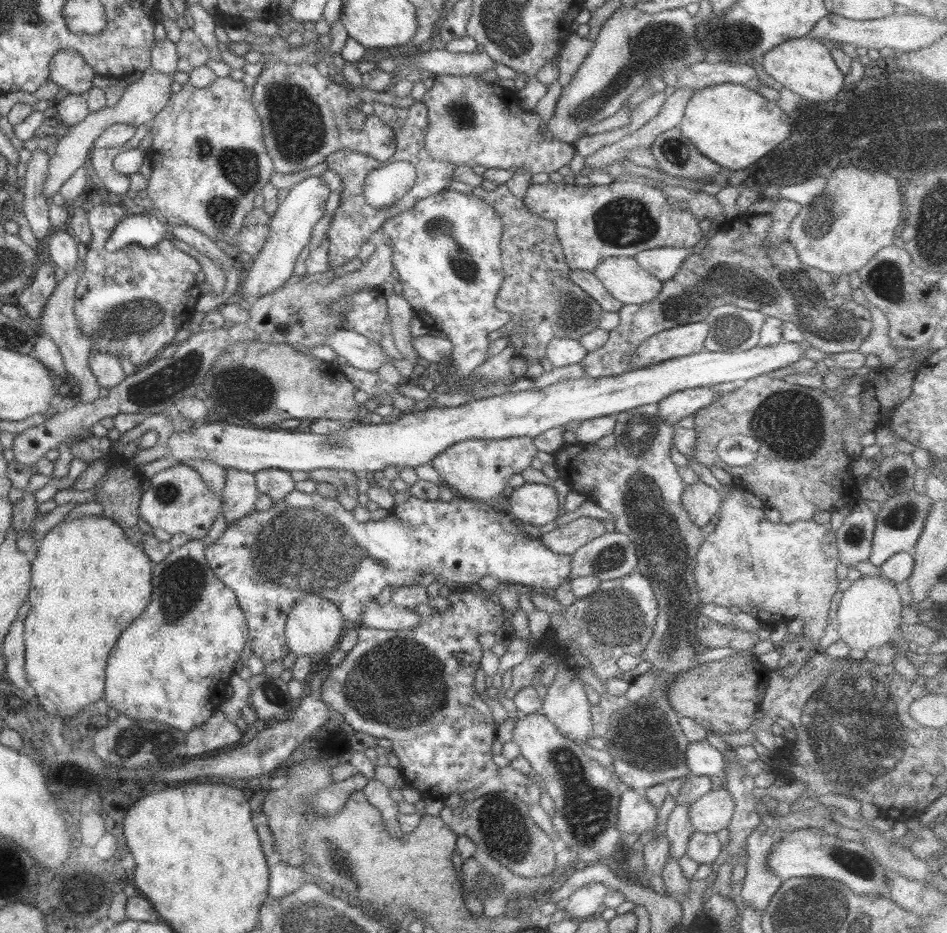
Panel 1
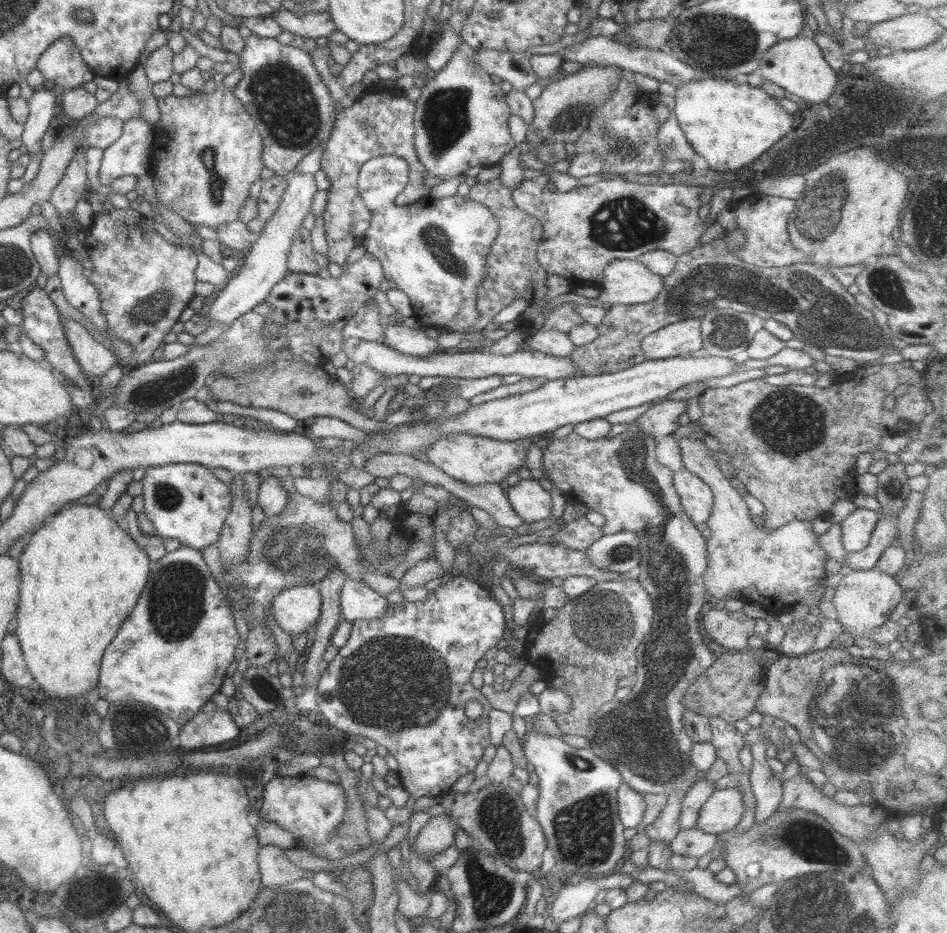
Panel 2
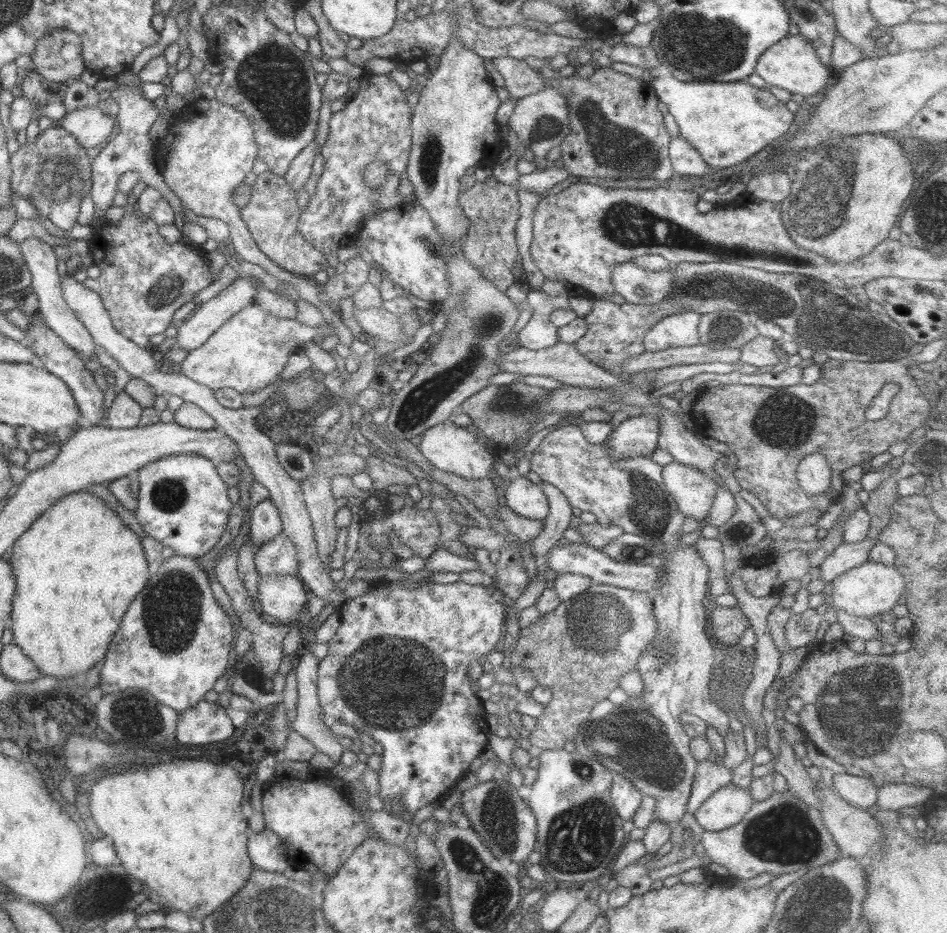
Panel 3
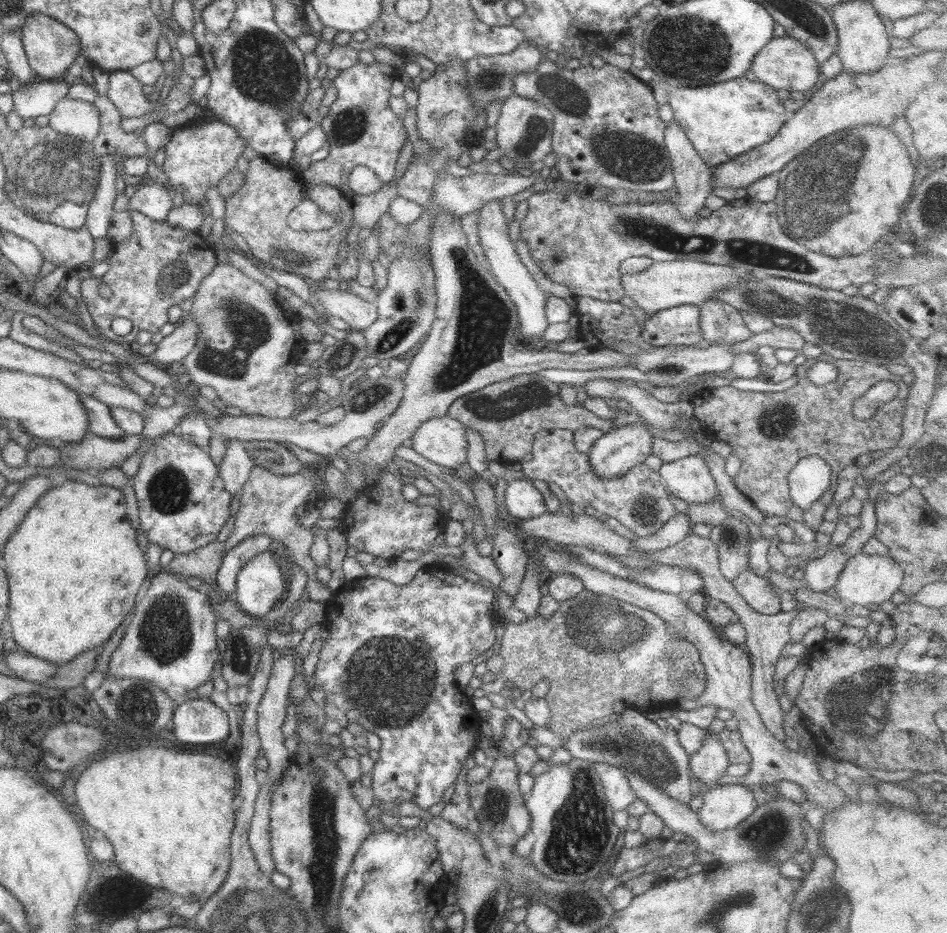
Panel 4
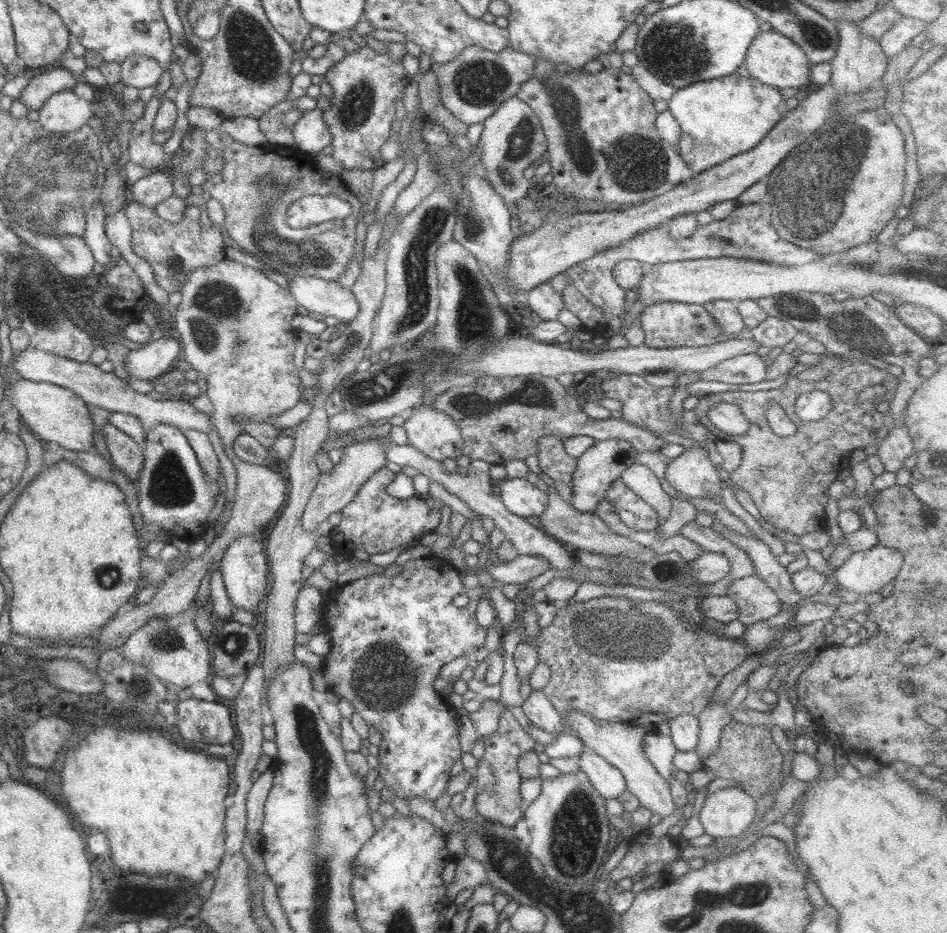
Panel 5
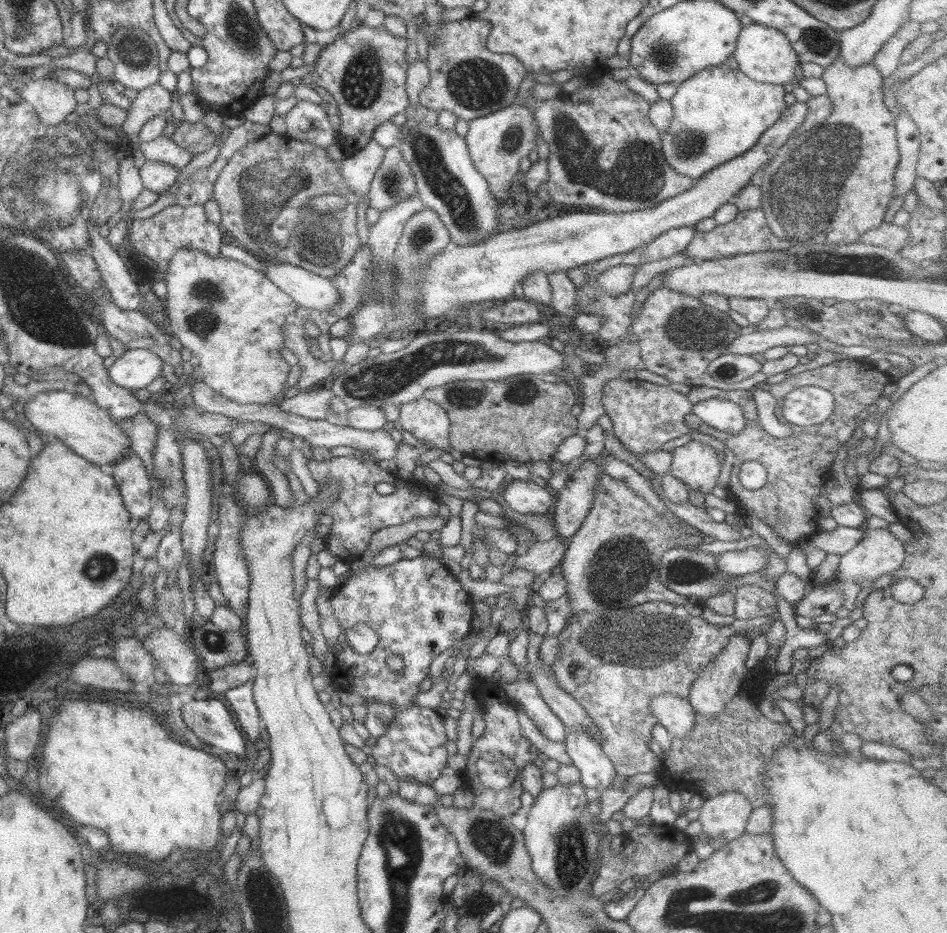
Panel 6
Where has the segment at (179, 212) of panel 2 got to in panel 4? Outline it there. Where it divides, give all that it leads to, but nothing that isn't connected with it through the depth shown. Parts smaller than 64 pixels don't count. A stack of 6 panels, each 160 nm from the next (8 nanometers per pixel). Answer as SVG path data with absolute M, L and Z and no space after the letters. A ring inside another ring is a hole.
M205 113L199 120L182 129L173 129L167 144L163 147L164 161L161 168L168 186L182 194L185 204L198 205L205 202L205 191L217 183L225 174L236 168L236 160L241 156L246 144L228 124L213 115Z

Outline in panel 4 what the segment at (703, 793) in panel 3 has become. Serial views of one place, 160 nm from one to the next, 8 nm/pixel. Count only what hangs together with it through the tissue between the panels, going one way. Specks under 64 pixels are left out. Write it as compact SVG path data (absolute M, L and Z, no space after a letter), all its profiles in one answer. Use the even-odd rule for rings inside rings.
M705 732L702 745L689 756L688 767L690 774L700 784L702 794L705 788L714 787L715 780L719 780L729 766L728 758L722 744L719 744L717 736L710 736Z

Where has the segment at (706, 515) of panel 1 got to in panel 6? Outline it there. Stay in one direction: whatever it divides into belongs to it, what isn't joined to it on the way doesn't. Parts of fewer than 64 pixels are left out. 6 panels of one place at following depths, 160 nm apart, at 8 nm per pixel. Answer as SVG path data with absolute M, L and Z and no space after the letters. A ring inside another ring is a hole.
M690 440L671 451L669 475L688 490L711 495L720 472L719 452L705 444Z

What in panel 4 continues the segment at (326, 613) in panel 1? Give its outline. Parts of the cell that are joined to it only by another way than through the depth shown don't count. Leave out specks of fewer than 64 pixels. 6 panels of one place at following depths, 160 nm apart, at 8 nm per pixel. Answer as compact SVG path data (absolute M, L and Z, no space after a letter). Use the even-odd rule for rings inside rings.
M270 549L252 556L251 560L248 560L243 568L239 569L231 598L243 612L260 621L269 610L277 607L285 598L288 583L283 572L279 570L279 566L273 561L273 553Z

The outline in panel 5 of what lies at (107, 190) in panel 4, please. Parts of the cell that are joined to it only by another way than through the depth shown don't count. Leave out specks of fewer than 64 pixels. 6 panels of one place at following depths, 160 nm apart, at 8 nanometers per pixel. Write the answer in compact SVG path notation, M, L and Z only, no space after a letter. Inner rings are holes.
M95 202L84 211L84 231L82 240L92 254L93 260L104 269L111 266L114 260L109 256L111 245L103 232L103 219L106 214L101 203Z

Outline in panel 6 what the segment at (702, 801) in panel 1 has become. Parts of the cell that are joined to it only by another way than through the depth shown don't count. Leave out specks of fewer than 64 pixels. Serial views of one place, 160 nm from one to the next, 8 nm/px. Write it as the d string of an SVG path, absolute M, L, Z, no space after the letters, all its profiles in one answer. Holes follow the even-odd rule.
M729 791L708 796L698 811L697 822L702 833L713 844L719 844L744 832L752 806L744 796Z

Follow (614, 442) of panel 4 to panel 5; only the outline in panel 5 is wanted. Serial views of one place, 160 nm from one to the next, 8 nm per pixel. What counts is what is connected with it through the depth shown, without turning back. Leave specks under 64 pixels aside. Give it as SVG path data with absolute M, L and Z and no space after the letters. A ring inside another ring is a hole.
M610 439L597 441L587 448L576 460L575 471L571 474L571 503L577 512L595 512L597 504L602 501L603 493L610 484L618 479L621 471L635 463L635 450L621 440Z

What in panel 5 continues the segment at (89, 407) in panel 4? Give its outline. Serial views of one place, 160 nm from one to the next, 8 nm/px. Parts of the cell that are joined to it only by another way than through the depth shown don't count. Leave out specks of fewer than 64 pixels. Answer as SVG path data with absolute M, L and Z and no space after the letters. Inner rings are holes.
M109 423L101 428L101 438L107 448L111 465L125 474L134 487L137 486L137 476L143 460L140 444L133 442Z

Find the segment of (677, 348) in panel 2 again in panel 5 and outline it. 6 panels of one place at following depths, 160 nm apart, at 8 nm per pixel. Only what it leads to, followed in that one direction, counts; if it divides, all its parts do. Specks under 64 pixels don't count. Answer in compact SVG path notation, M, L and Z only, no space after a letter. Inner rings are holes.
M658 302L646 306L640 316L640 327L644 332L643 345L649 348L700 347L716 343L721 334L718 324L709 312L699 304Z

